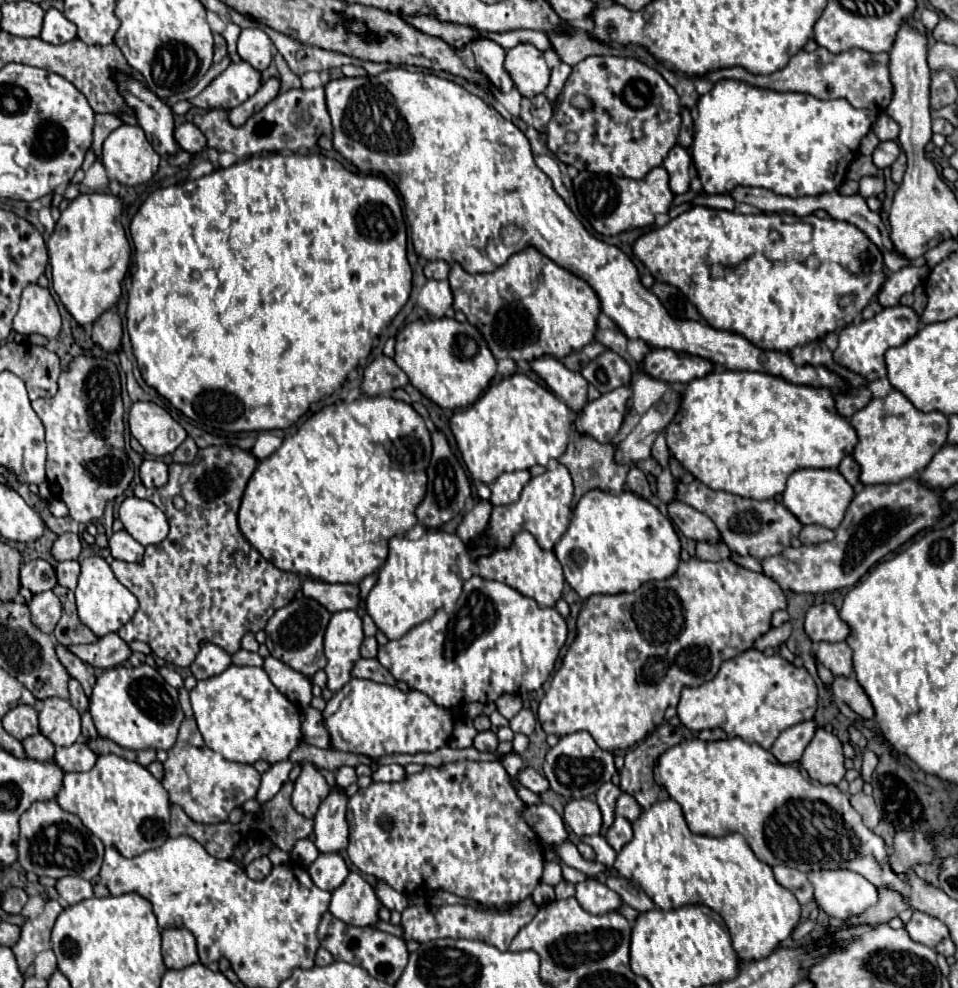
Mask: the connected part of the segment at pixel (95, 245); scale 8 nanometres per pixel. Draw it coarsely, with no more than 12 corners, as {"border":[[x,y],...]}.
{"border":[[112,193],[78,195],[48,239],[80,325],[122,293],[130,243]]}

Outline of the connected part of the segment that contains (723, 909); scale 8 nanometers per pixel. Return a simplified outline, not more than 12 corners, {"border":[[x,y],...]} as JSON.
{"border":[[674,799],[612,867],[660,909],[724,919],[744,963],[800,921],[740,833],[692,833]]}

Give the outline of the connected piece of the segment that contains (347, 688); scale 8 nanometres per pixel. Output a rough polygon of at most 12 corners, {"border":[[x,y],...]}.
{"border":[[350,679],[326,703],[332,749],[432,753],[456,715],[420,691]]}

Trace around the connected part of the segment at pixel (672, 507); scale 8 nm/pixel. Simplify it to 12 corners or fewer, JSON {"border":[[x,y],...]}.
{"border":[[682,501],[668,517],[694,541],[718,541],[712,519]]}

